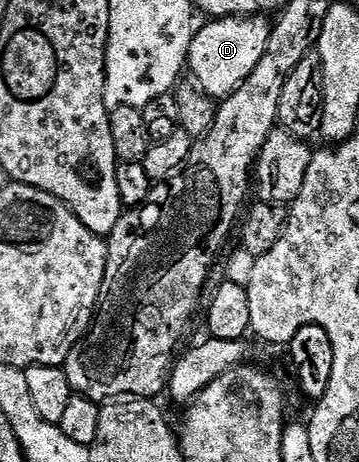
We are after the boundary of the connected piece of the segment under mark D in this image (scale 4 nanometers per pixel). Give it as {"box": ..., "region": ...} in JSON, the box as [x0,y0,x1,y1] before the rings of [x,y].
{"box":[187,16,272,100],"region":[[[249,16],[247,18],[217,18],[208,20],[197,29],[192,37],[188,53],[187,69],[192,70],[195,85],[203,90],[213,100],[223,100],[228,97],[244,81],[254,68],[258,68],[258,60],[266,52],[266,44],[272,35],[272,26],[264,16]]]}

